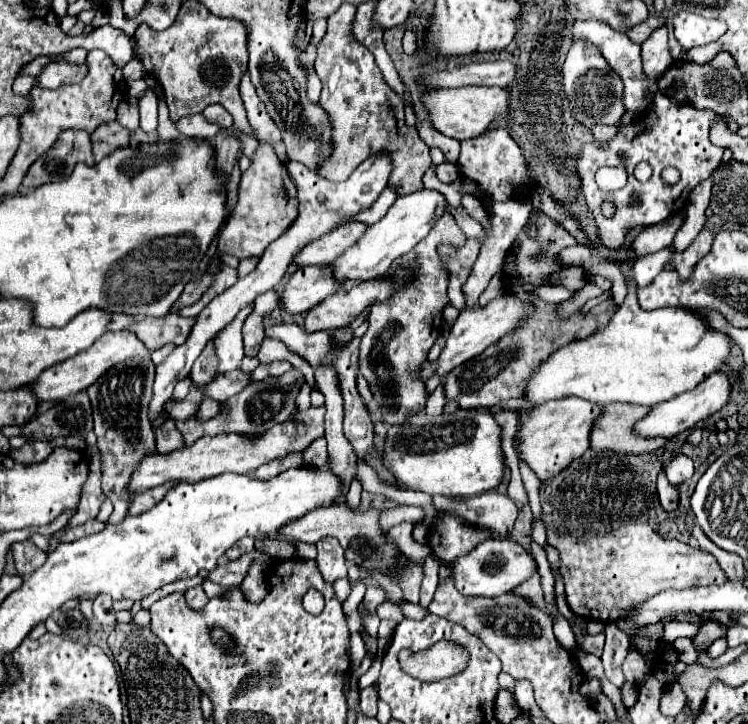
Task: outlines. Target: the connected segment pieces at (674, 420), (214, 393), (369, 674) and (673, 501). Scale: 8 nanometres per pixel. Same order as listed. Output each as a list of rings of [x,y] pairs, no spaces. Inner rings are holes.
[[[717,371],[717,373],[709,375],[707,379],[703,379],[693,391],[675,395],[673,399],[651,407],[651,411],[643,419],[637,421],[633,431],[635,431],[635,435],[639,435],[643,439],[651,439],[651,437],[665,437],[665,439],[669,439],[669,437],[675,437],[675,435],[687,431],[687,429],[695,427],[695,423],[707,419],[715,411],[719,411],[729,401],[729,393],[731,393],[729,375]]]
[[[235,369],[219,375],[204,391],[206,396],[224,402],[229,397],[240,393],[249,383],[249,375],[240,369]]]
[[[379,656],[373,661],[370,669],[358,679],[358,688],[362,690],[376,682],[380,675],[381,658]]]
[[[659,471],[659,479],[657,479],[657,493],[659,493],[659,501],[661,507],[665,511],[675,511],[679,505],[679,487],[671,485],[665,477],[665,471]]]

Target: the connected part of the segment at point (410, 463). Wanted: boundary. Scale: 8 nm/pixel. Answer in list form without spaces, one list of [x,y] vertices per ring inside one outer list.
[[[457,409],[451,415],[441,413],[437,417],[421,411],[403,425],[387,425],[381,459],[399,489],[445,497],[475,497],[497,487],[505,473],[499,433],[501,427],[489,411]]]

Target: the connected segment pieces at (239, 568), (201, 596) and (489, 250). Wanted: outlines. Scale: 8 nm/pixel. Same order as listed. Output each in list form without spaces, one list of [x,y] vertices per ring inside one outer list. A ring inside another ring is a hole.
[[[251,551],[251,553],[245,553],[241,555],[239,559],[235,561],[229,561],[229,559],[221,559],[219,565],[209,571],[209,579],[223,585],[223,587],[233,587],[233,585],[241,585],[241,581],[245,579],[247,575],[247,569],[251,565],[253,559],[263,559],[267,561],[267,555],[263,553],[257,553],[257,551]]]
[[[201,585],[185,591],[185,599],[187,599],[187,605],[189,605],[191,609],[203,609],[205,603],[209,601],[209,597],[205,595],[205,591],[203,591]],[[193,591],[195,591],[195,593],[193,593]]]
[[[515,199],[515,201],[505,201],[505,203],[493,203],[493,207],[489,207],[489,217],[491,217],[491,231],[479,251],[479,257],[471,269],[471,275],[469,279],[465,281],[465,287],[463,287],[463,295],[465,295],[465,301],[467,301],[467,307],[475,307],[477,301],[479,301],[479,295],[487,289],[489,281],[493,279],[493,275],[501,273],[503,269],[503,257],[505,253],[509,251],[509,247],[515,243],[519,231],[525,227],[529,215],[533,211],[533,205],[531,201],[525,201],[525,199]]]

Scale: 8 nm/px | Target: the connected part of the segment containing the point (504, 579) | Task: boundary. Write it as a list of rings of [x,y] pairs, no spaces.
[[[487,539],[487,541],[479,543],[477,547],[473,547],[473,551],[469,551],[469,555],[453,561],[453,581],[455,581],[455,587],[463,595],[499,597],[499,595],[509,593],[519,583],[527,581],[529,575],[533,573],[533,569],[535,569],[535,561],[533,561],[533,557],[529,557],[525,553],[525,549],[521,545],[513,543],[511,539],[505,539],[505,541]]]

